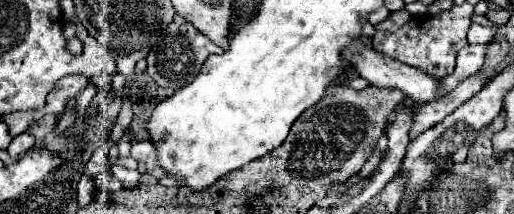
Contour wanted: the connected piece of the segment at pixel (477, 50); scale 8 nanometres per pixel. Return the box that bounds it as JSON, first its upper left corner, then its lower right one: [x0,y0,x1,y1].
[445,45,489,95]

